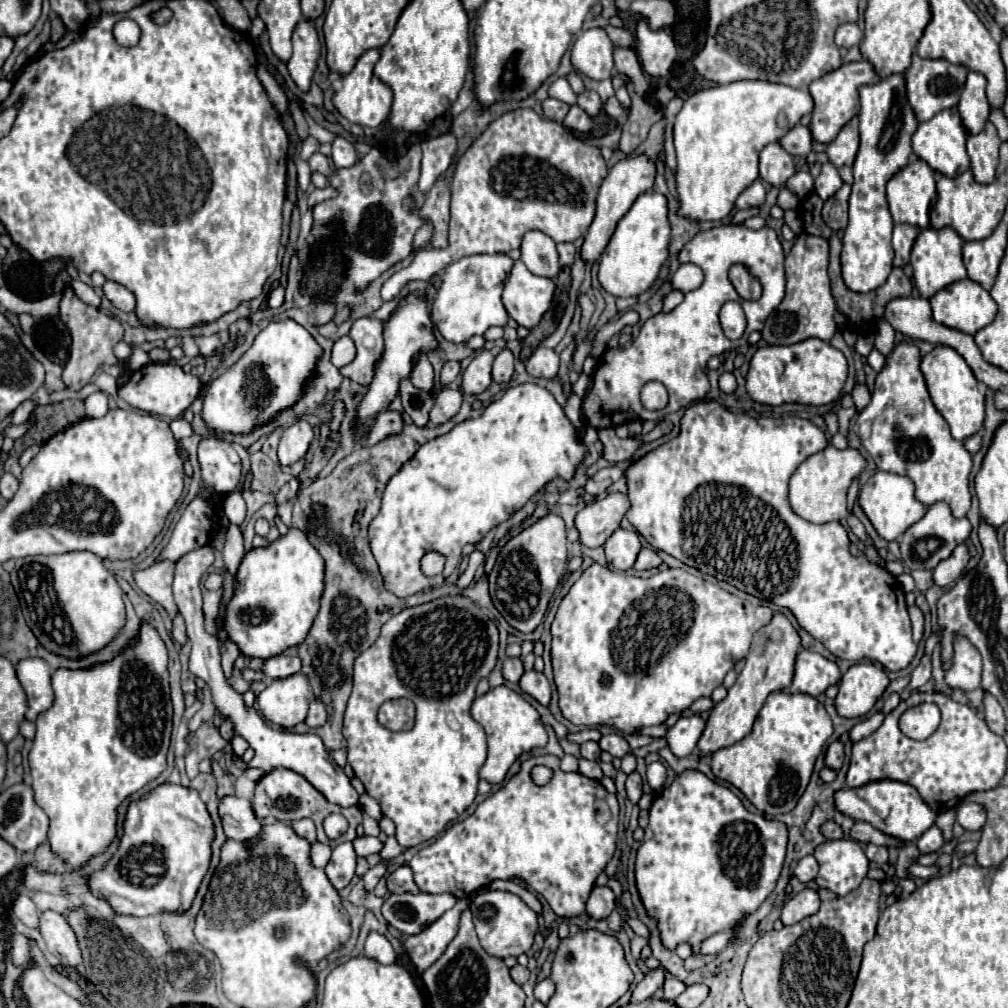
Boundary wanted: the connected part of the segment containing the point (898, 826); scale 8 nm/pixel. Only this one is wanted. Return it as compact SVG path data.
M874 781L868 785L862 785L858 789L842 789L836 793L836 807L838 811L842 811L844 815L856 819L856 821L866 821L872 827L876 827L878 831L896 837L900 841L916 841L926 829L930 829L936 821L936 813L924 803L924 799L920 799L918 791L908 785L908 783L900 783L900 781Z

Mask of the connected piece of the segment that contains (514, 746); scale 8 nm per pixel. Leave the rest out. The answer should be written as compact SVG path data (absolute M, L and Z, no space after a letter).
M496 687L490 689L486 695L476 697L472 705L472 717L484 727L488 735L488 759L480 769L480 779L486 779L488 783L500 783L510 765L522 755L536 747L544 747L548 743L546 727L540 719L540 713L516 691L508 687Z

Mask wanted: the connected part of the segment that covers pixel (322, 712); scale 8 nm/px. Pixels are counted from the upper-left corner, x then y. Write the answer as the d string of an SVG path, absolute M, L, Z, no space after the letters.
M318 699L310 701L310 711L308 711L308 717L306 717L304 723L308 727L320 727L320 725L326 723L326 709Z

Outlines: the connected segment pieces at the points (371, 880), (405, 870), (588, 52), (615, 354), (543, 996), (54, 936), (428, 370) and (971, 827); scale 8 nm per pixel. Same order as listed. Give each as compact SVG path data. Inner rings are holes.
M378 863L378 865L374 865L374 867L362 877L362 879L364 879L364 889L366 889L366 891L374 891L378 879L380 879L384 873L386 873L386 863Z
M402 865L392 873L388 873L386 887L390 893L418 893L418 887L412 879L412 871L408 865Z
M604 29L582 31L572 47L572 67L590 79L610 79L614 71L612 49Z
M724 223L720 227L700 231L690 239L680 251L682 263L694 263L704 271L704 281L698 289L688 291L684 301L674 307L670 313L658 313L650 317L634 343L626 349L606 349L592 373L592 385L582 399L582 417L590 419L590 427L618 427L630 421L660 421L668 413L674 413L682 407L688 407L696 401L704 401L710 391L710 381L706 377L706 363L714 355L722 355L732 349L732 341L722 333L718 311L726 301L738 301L746 313L746 333L742 339L734 341L734 349L746 345L746 339L752 331L764 327L766 317L780 305L784 299L784 251L780 239L772 227L762 227L752 231L744 225ZM734 263L744 263L752 275L762 279L764 293L760 301L742 299L734 285L728 279L728 269ZM648 381L660 381L668 389L670 403L660 411L648 411L640 403L640 389Z
M544 979L544 981L540 981L540 983L536 983L536 987L534 987L534 997L538 999L538 1001L542 1001L542 1003L548 1003L548 999L554 995L554 983L550 981L550 979Z
M42 911L40 913L40 933L42 933L42 939L46 941L48 951L56 955L64 965L76 967L82 963L76 935L70 929L64 915L56 911Z
M418 355L416 359L416 365L414 365L414 371L410 375L410 381L414 387L430 393L430 395L436 395L436 389L434 389L434 371L432 371L432 365L428 361L428 357L424 355Z
M962 801L956 807L956 821L968 831L978 831L986 823L986 811L984 811L984 807L980 803Z

